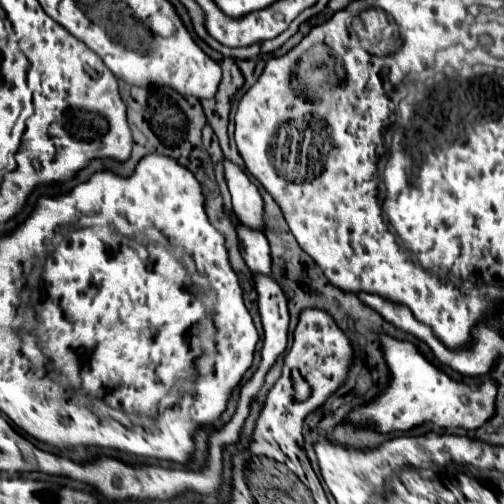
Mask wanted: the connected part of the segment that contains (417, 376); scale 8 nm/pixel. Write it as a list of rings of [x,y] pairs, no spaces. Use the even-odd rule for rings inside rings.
[[[379,334],[379,346],[383,352],[383,360],[389,370],[389,386],[369,400],[353,408],[343,424],[351,428],[371,428],[379,434],[389,432],[409,432],[425,422],[433,422],[439,428],[465,428],[477,430],[489,418],[495,416],[495,396],[497,396],[497,382],[491,378],[483,384],[467,384],[449,378],[443,370],[433,366],[415,344],[407,340],[397,340],[387,334]]]

